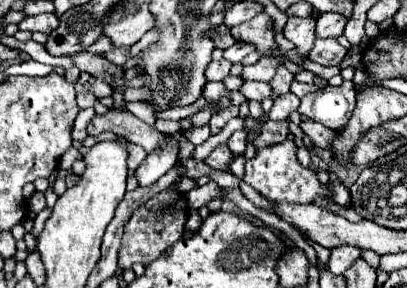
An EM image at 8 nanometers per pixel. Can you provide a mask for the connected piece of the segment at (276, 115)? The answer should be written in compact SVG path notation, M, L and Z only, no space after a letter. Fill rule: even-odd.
M293 92L283 94L273 102L267 118L269 120L289 120L289 116L299 108L299 104L301 104L301 100Z

